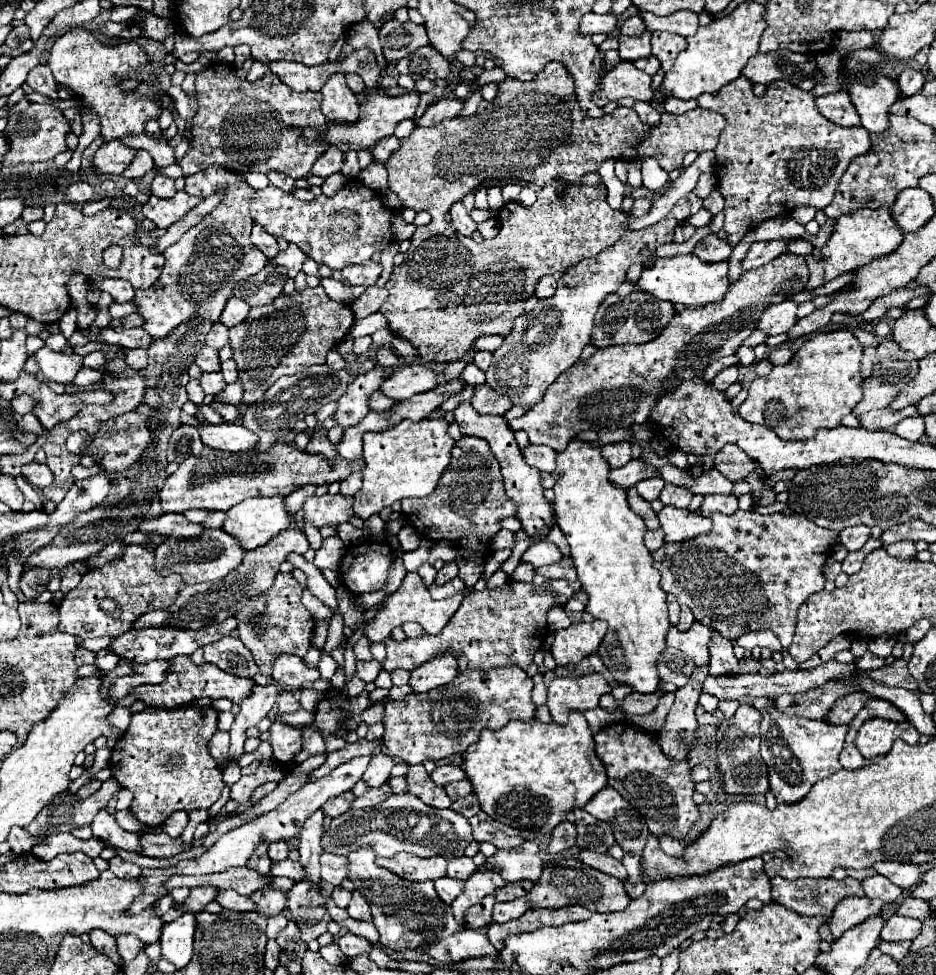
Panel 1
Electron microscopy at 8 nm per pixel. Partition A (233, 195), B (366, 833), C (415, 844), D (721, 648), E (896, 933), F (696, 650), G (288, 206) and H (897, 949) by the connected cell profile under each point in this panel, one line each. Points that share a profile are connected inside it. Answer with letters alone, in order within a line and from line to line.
A
B C
D
E
F
G
H

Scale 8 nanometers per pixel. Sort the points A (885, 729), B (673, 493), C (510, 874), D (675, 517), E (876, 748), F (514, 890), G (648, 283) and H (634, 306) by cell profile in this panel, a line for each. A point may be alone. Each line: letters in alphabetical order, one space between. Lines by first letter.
A E
B
C
D
F
G
H

